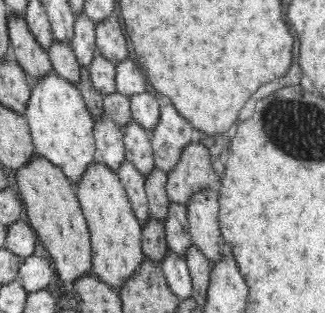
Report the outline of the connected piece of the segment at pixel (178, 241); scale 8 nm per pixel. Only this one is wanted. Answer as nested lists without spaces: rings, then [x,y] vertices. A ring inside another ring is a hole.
[[[170,202],[169,213],[163,224],[169,249],[177,255],[186,255],[186,249],[193,245],[189,233],[187,208],[183,204]]]

